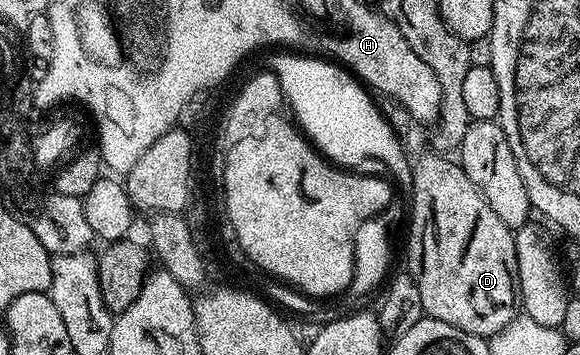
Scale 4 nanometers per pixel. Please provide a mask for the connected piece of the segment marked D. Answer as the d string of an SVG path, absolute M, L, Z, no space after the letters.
M427 150L419 160L413 161L412 167L412 186L408 189L410 233L406 236L405 267L416 282L416 290L420 290L423 313L429 319L448 322L448 326L456 326L456 330L464 330L473 336L495 336L516 315L515 233L496 218L492 206L488 206L484 194L480 194L457 159Z

